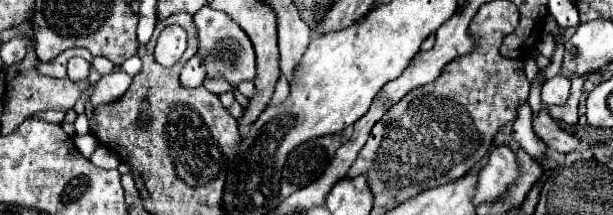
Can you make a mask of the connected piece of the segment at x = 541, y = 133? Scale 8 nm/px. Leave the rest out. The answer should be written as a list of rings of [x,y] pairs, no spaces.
[[[542,106],[538,114],[532,116],[532,128],[538,134],[540,140],[544,140],[548,144],[548,148],[568,154],[572,150],[576,150],[580,146],[580,140],[576,136],[572,136],[570,132],[562,130],[548,114],[548,108]]]

